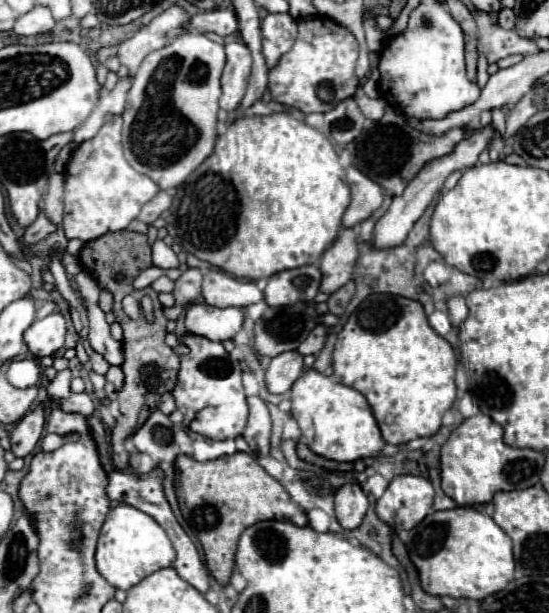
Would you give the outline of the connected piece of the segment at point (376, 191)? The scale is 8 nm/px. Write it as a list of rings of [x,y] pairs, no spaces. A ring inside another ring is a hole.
[[[347,167],[347,183],[351,187],[351,203],[343,213],[343,227],[351,229],[357,223],[369,219],[383,203],[383,193],[379,185],[373,185],[369,177],[357,173],[357,169]]]

